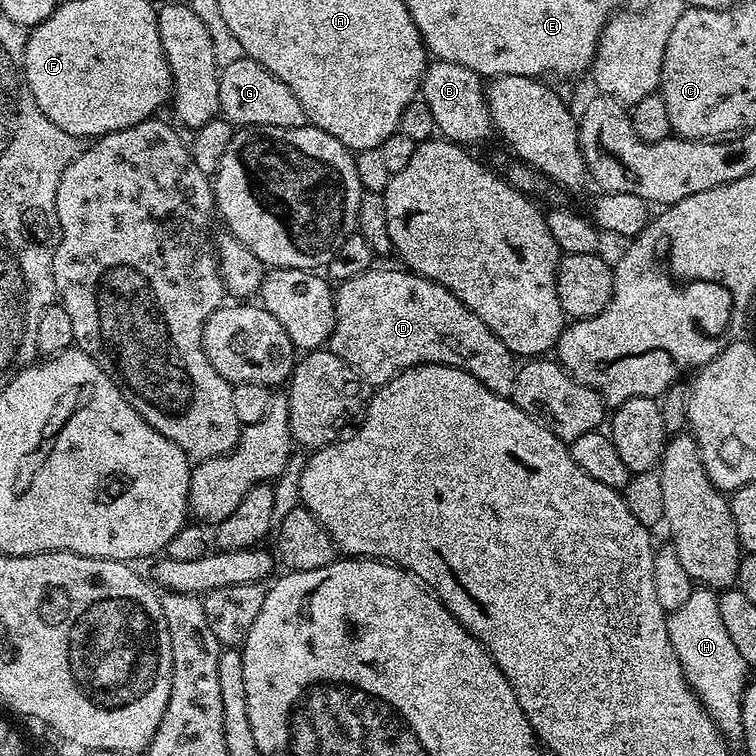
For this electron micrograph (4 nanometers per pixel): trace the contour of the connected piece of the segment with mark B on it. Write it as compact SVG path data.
M438 59L429 63L424 71L424 79L420 82L419 95L426 102L426 106L430 106L437 133L443 139L461 146L472 146L468 144L480 144L488 135L493 135L492 119L484 97L485 87L485 81L479 74L474 70L466 70L466 66Z

